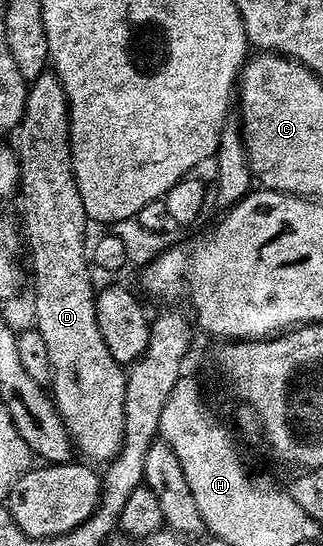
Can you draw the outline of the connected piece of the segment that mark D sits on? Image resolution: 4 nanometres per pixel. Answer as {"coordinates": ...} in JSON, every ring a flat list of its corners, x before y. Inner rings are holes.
{"coordinates":[[54,71,40,74,30,81,27,94,27,161,21,164,21,184,27,187,27,232,31,235,31,252,35,255,35,316,40,334,49,346,49,354,55,366,53,399,55,407,63,415,63,421,74,443,87,456,110,462,123,449,125,434,125,402,127,401,127,377,124,365,118,364,103,332,99,329,99,311,96,308,97,288,91,285,89,264,89,217,75,181,75,161,71,158,71,109,63,83]]}

